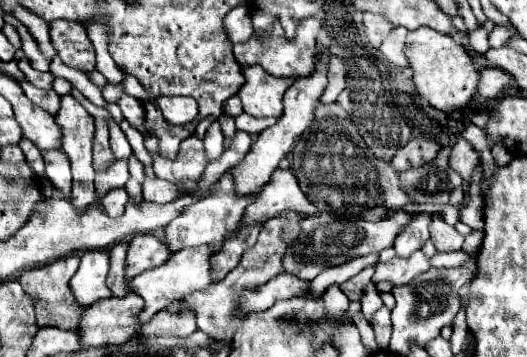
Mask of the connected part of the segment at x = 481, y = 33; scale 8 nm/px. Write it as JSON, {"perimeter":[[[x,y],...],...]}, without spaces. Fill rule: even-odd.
{"perimeter":[[[477,28],[473,32],[469,32],[469,46],[475,54],[485,54],[489,50],[489,42],[487,42],[487,32],[485,28]]]}

